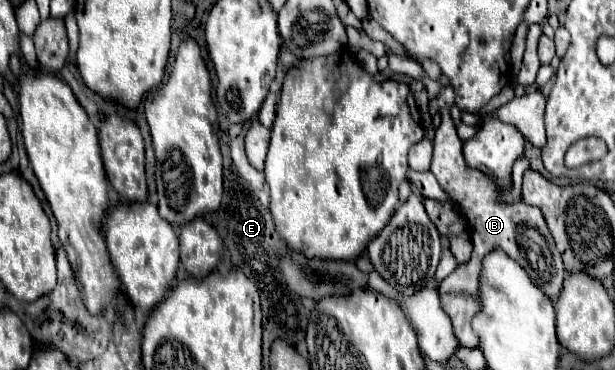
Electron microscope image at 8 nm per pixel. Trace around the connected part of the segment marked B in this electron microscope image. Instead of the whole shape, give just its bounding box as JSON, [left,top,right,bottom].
[430,110,568,301]

